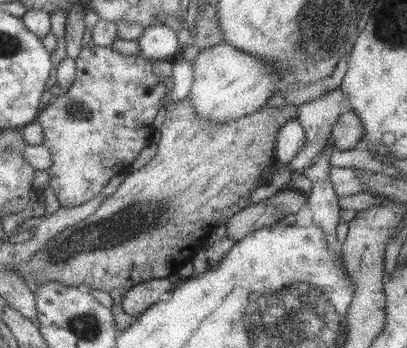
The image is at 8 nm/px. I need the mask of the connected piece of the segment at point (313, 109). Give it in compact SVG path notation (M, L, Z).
M336 87L321 97L297 105L297 120L304 126L306 145L295 159L286 165L290 172L304 172L309 168L313 159L324 148L326 140L332 136L332 128L337 119L350 106L347 99L344 90Z

